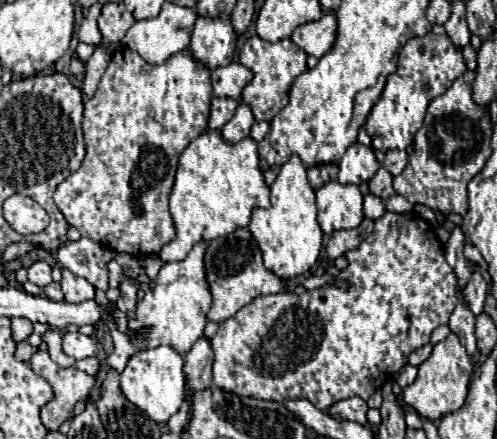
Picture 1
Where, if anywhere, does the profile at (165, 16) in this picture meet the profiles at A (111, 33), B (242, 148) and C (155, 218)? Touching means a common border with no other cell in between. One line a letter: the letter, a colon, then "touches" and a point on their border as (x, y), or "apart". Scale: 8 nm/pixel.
A: touches (127, 31)
B: apart
C: touches (148, 61)

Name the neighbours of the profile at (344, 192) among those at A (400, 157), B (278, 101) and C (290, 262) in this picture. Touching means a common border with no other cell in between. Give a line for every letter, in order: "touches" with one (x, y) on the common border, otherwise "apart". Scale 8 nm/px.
A: apart
B: apart
C: touches (316, 213)

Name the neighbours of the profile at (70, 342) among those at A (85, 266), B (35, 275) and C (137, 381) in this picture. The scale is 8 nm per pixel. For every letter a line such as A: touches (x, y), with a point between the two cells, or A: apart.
A: apart
B: apart
C: apart

